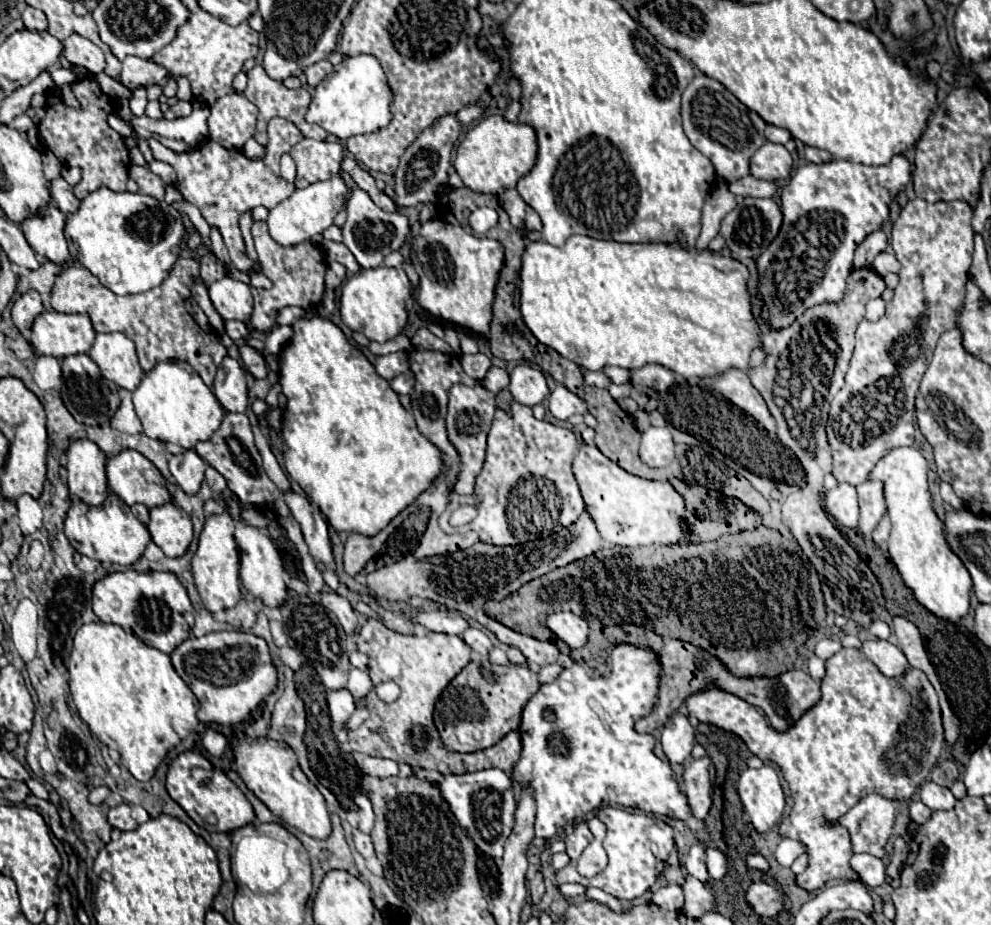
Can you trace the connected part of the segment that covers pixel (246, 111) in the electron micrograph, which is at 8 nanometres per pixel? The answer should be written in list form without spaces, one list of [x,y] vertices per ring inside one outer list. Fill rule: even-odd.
[[[243,95],[219,97],[209,115],[209,137],[227,149],[241,149],[255,133],[257,107]]]

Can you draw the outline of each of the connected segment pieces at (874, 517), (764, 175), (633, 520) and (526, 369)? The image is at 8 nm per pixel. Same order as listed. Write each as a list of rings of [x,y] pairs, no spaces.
[[[865,481],[857,487],[859,493],[859,529],[863,535],[871,535],[871,531],[877,527],[881,517],[887,513],[885,509],[885,497],[883,497],[883,483],[881,481]]]
[[[765,141],[763,147],[759,147],[759,151],[755,151],[751,159],[751,175],[757,179],[781,181],[789,177],[791,165],[791,153],[783,145]]]
[[[595,445],[579,447],[579,453],[573,461],[573,473],[579,483],[587,511],[597,523],[597,529],[605,541],[615,545],[627,545],[627,547],[643,547],[643,545],[673,545],[689,539],[691,531],[687,529],[687,519],[683,519],[685,499],[671,487],[669,481],[651,481],[651,479],[641,479],[637,475],[631,475],[625,469],[621,469],[617,463],[607,459]]]
[[[517,365],[511,371],[509,391],[515,401],[529,405],[529,407],[539,405],[549,395],[545,375],[539,369],[533,369],[529,365]]]

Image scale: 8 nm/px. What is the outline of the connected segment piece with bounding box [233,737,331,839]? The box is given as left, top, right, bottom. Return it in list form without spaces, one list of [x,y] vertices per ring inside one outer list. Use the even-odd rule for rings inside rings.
[[[233,739],[235,743],[235,767],[245,785],[269,807],[271,813],[281,817],[291,827],[303,831],[313,839],[327,839],[331,835],[331,817],[321,791],[307,779],[299,767],[295,751],[285,743],[273,739],[255,739],[247,743],[243,739]]]

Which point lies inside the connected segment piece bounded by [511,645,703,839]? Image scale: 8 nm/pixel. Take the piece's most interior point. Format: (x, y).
(607, 762)

